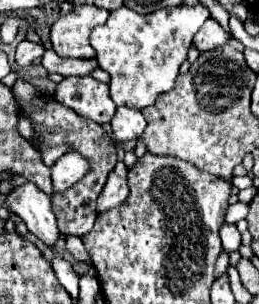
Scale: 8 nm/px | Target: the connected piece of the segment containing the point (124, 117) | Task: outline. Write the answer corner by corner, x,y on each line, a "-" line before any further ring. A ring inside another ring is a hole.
117,107
117,113
111,119
115,141
137,141
143,135
145,127
147,123
145,123
143,113
131,107

